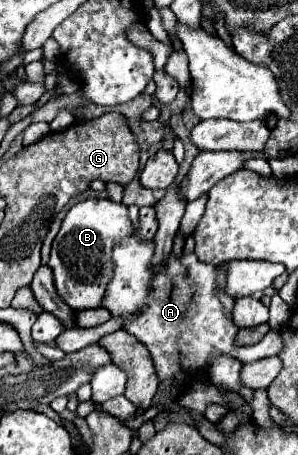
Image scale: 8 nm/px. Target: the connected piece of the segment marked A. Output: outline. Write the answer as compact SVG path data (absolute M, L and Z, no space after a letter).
M136 204L130 206L130 220L134 224L134 234L128 240L116 244L116 248L112 252L114 276L108 282L102 306L108 308L112 312L112 316L138 312L138 318L132 320L132 322L126 322L124 330L128 330L130 334L134 334L140 342L144 342L148 346L160 382L166 380L166 378L172 378L180 386L184 386L192 378L196 378L196 376L190 376L190 374L208 368L210 366L210 358L214 358L218 354L228 354L232 358L238 358L242 364L246 364L246 362L254 362L254 360L260 360L260 358L276 356L280 352L282 338L280 338L280 334L276 330L270 330L264 336L264 340L260 340L254 346L242 346L242 348L234 346L234 336L236 336L238 328L234 326L234 322L230 318L226 318L224 306L220 304L220 300L214 294L214 290L216 290L216 284L214 284L214 278L216 278L214 266L200 262L196 258L196 254L184 254L182 258L170 256L166 260L164 268L158 274L154 274L150 270L150 258L152 258L152 250L154 250L154 240L150 240L150 242L140 242L138 240L138 232L136 232L136 228L138 228L138 206Z

